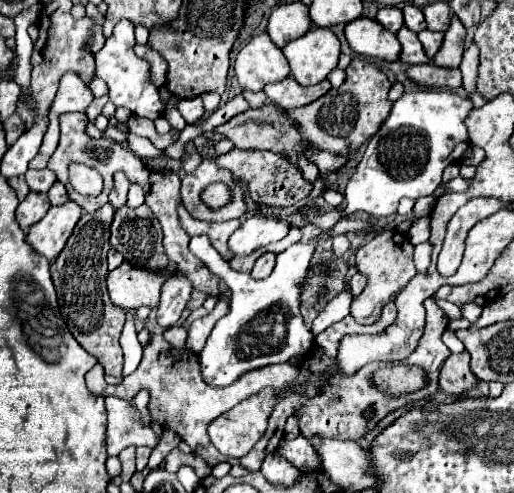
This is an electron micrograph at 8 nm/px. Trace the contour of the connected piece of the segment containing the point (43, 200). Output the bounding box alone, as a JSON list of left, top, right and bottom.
[16,192,50,232]

